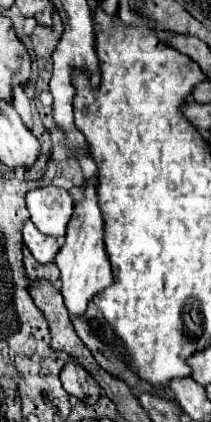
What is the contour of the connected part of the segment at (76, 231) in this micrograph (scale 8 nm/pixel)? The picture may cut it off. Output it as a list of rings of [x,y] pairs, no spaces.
[[[97,173],[87,179],[83,185],[83,201],[75,203],[75,215],[67,227],[67,239],[65,245],[59,249],[55,263],[61,271],[61,295],[65,299],[65,305],[71,315],[79,315],[87,309],[87,301],[93,299],[103,287],[109,287],[113,283],[111,275],[111,265],[109,257],[105,251],[105,241],[103,241],[103,213],[99,209],[97,201]]]

